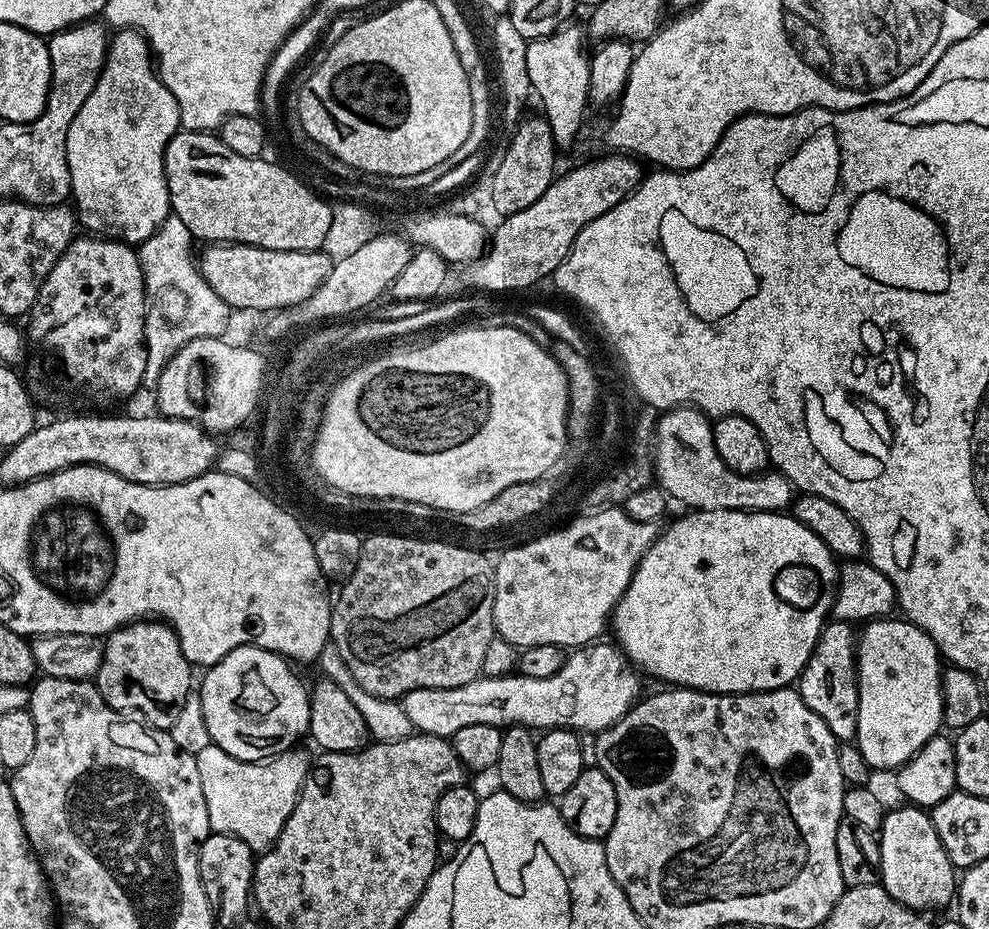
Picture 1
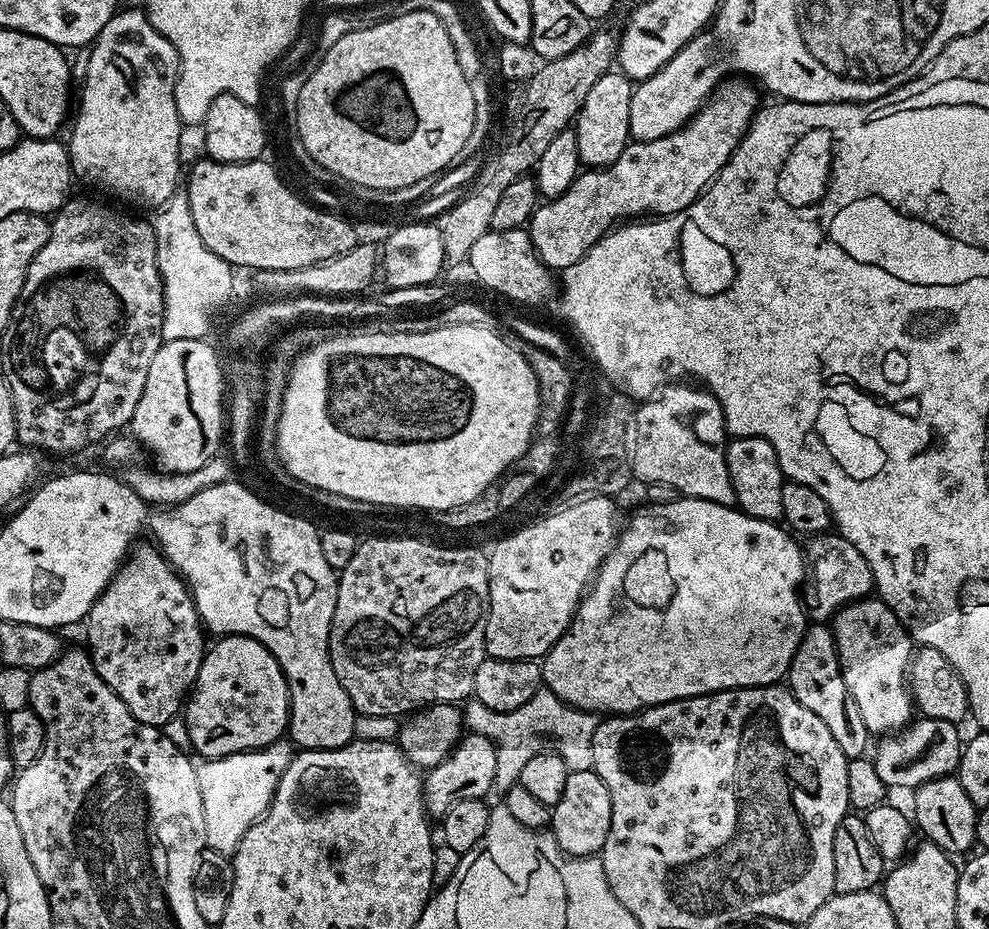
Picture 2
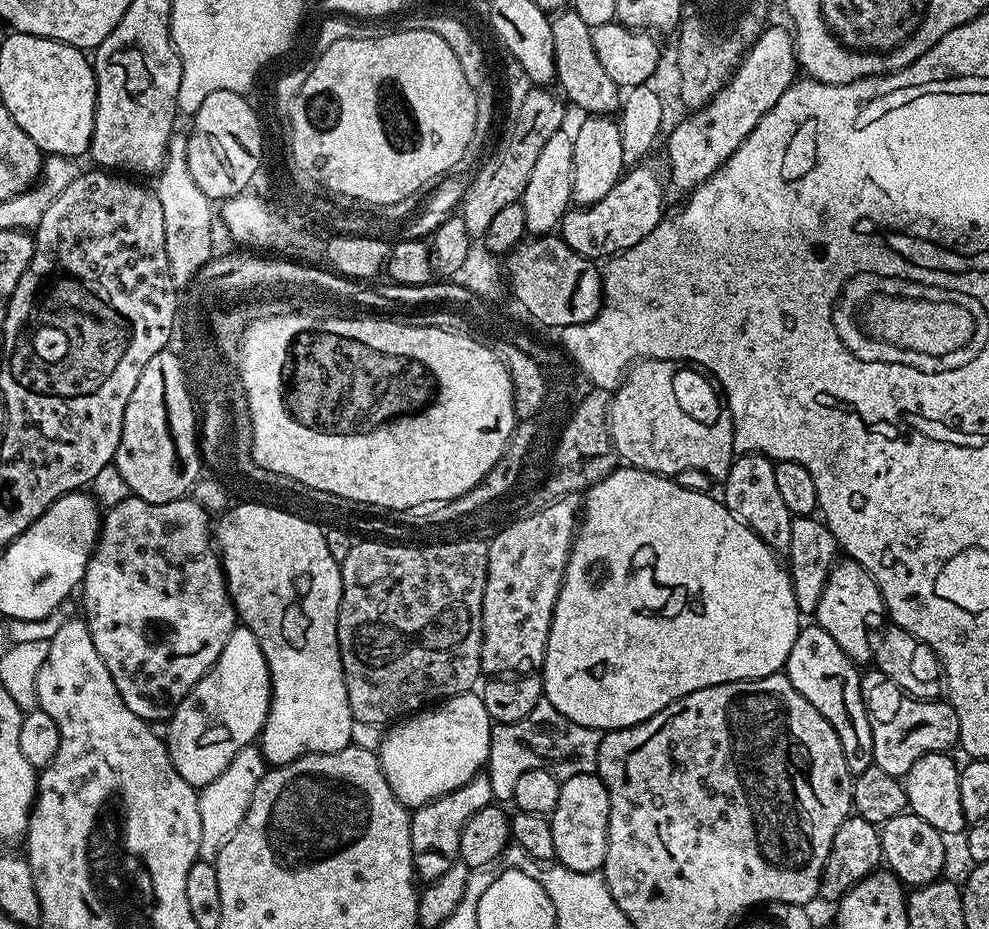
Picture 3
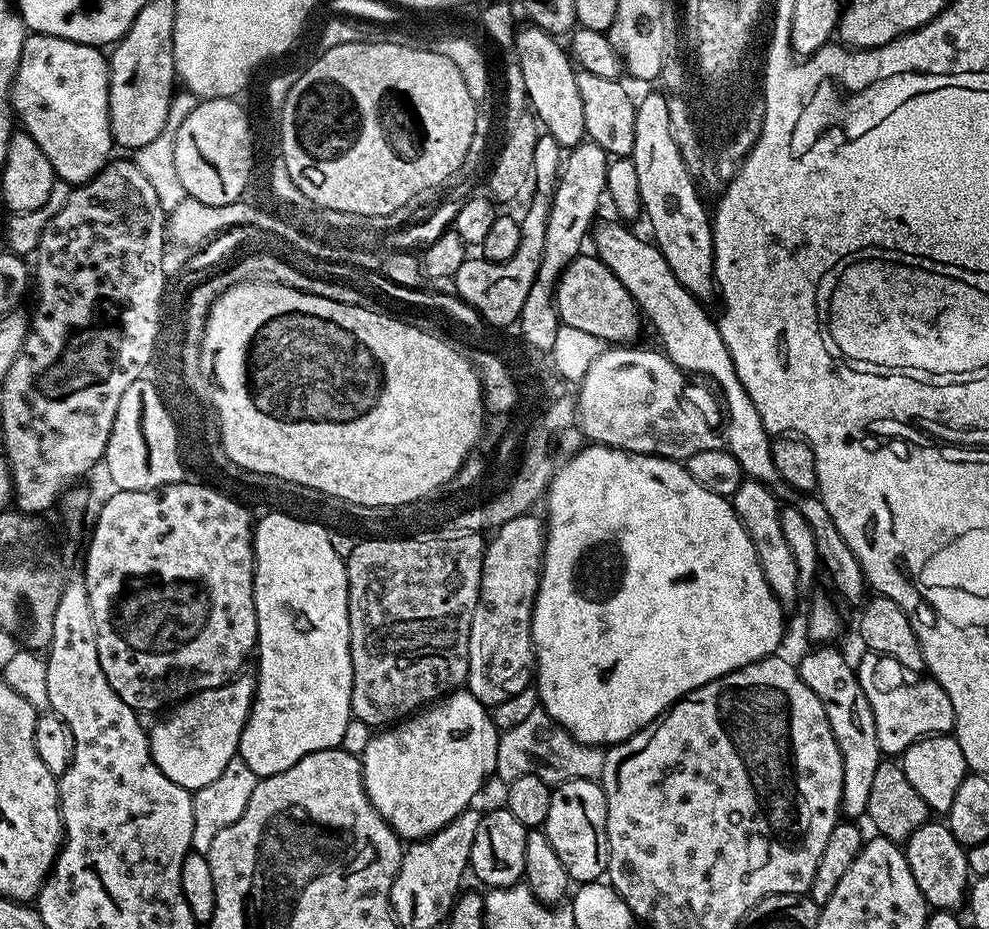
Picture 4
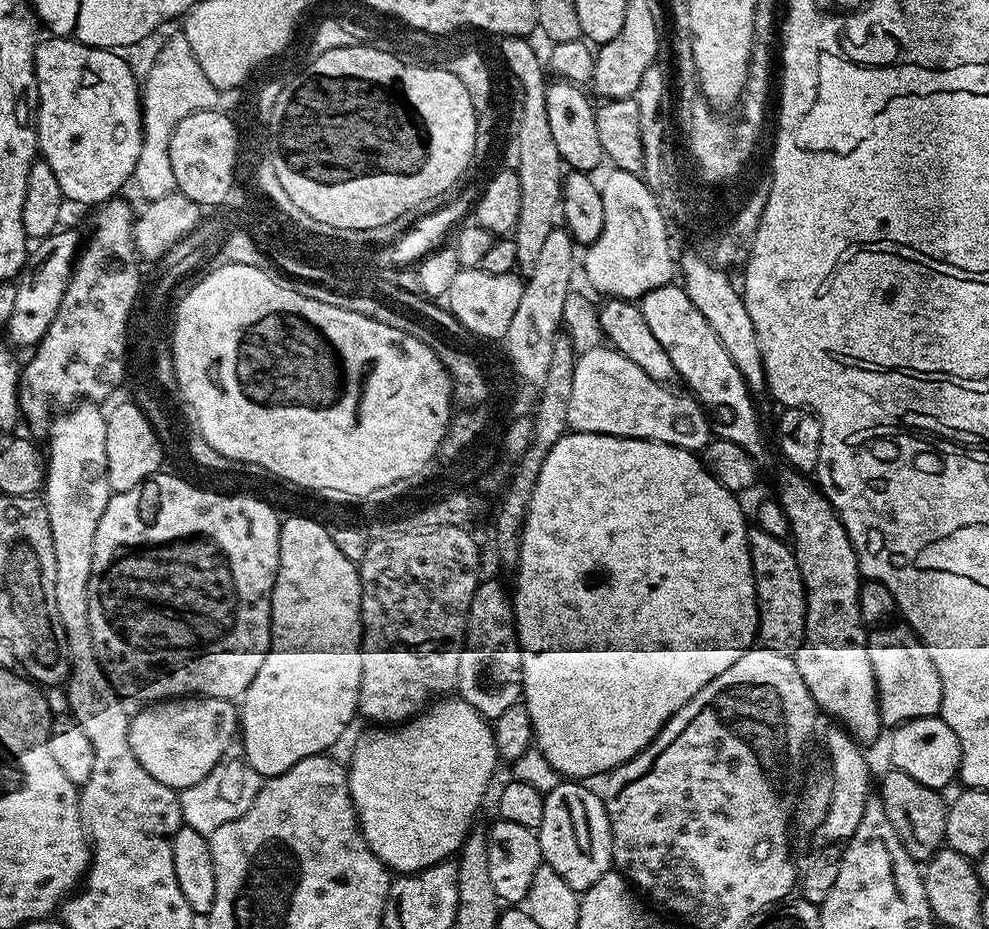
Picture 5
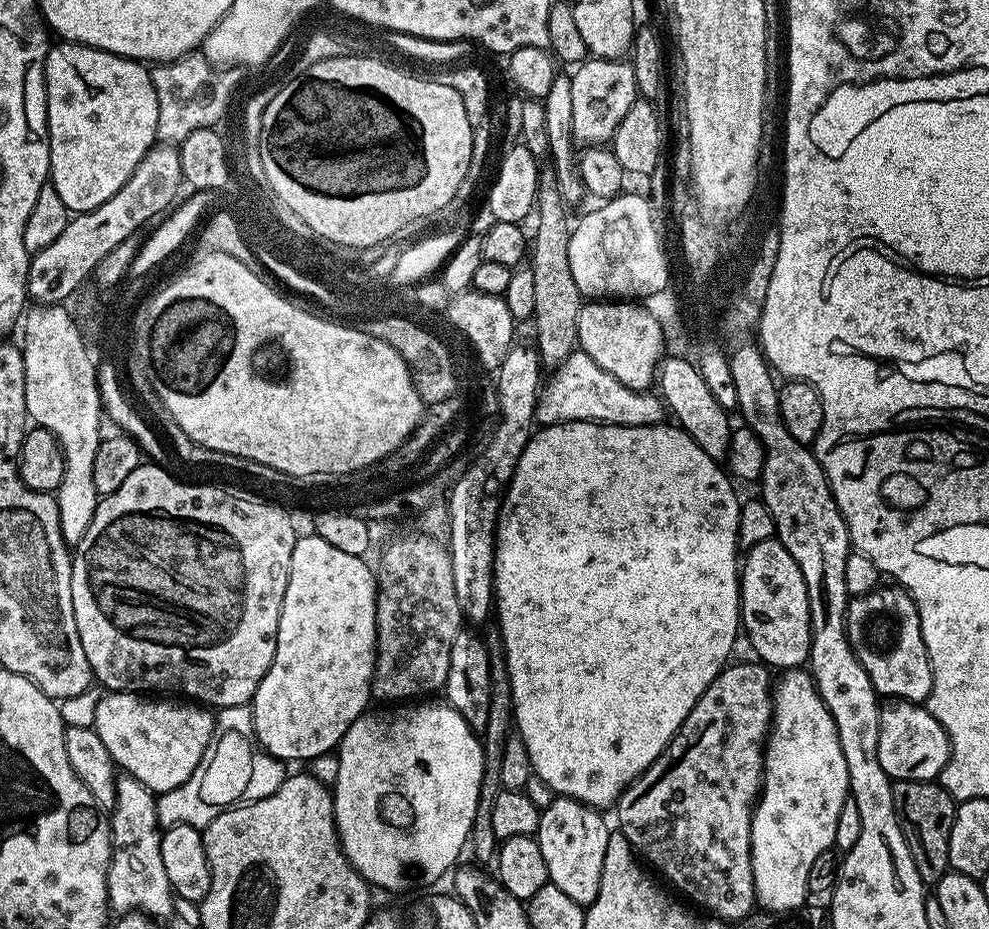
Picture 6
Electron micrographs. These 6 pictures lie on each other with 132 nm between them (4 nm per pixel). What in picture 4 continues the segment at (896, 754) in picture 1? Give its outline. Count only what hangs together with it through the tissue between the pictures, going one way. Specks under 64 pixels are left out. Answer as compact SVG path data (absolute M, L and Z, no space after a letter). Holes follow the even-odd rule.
M601 219L591 233L591 243L596 243L595 255L611 272L630 290L634 302L639 306L643 319L652 323L656 336L660 339L659 347L664 355L674 362L674 366L685 374L693 372L696 376L705 376L720 391L724 399L724 428L722 427L722 444L728 453L737 459L743 475L749 480L757 480L771 488L776 499L781 502L794 501L794 507L810 522L810 530L814 530L814 546L818 546L818 558L822 562L823 571L828 571L832 584L848 600L863 601L866 596L864 572L860 569L858 558L846 546L846 538L838 534L838 526L834 526L834 518L830 518L830 510L820 501L819 495L800 494L778 474L778 466L774 466L772 453L773 437L762 426L762 418L758 410L754 410L754 402L750 402L750 394L742 386L738 378L738 370L734 370L734 362L730 358L730 350L722 338L717 321L704 313L699 299L687 292L674 278L666 258L655 243L635 236L628 228L623 228L619 219Z

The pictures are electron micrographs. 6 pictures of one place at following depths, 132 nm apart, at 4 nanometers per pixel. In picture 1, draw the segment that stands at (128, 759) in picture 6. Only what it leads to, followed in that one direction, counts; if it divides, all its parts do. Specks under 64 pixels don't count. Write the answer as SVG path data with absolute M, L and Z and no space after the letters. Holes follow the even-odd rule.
M244 644L241 648L230 650L230 654L222 657L217 664L211 665L207 669L208 672L204 676L204 681L199 681L198 692L200 688L200 716L204 719L204 728L208 731L207 739L211 743L217 744L222 750L226 750L226 754L230 754L239 760L270 760L272 757L282 754L288 748L295 748L301 743L300 739L309 735L308 723L310 722L310 699L309 685L304 685L294 673L291 672L289 661L285 657L279 656L277 652L271 652L265 648L259 648L253 644Z

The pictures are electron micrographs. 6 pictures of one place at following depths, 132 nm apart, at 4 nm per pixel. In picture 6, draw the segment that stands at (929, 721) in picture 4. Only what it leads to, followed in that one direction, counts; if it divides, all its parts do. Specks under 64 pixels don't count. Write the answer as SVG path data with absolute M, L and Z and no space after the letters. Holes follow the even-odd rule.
M881 586L875 588L870 594L853 596L849 599L848 613L846 614L848 641L858 658L858 662L862 662L870 682L881 697L888 696L884 698L924 702L927 701L932 689L932 663L928 661L928 655L926 654L918 610L903 588L899 586L891 587Z

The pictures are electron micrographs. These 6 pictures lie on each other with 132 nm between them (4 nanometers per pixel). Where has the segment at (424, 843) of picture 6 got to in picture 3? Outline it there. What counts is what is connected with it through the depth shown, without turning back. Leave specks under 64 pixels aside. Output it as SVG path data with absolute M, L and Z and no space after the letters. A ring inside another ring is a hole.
M475 691L450 696L435 706L425 707L393 723L384 732L384 740L378 749L380 765L386 774L386 782L390 782L390 790L394 790L396 797L409 809L415 810L450 790L456 790L458 786L464 786L470 778L481 775L490 754L493 723L490 714L486 714L482 698Z

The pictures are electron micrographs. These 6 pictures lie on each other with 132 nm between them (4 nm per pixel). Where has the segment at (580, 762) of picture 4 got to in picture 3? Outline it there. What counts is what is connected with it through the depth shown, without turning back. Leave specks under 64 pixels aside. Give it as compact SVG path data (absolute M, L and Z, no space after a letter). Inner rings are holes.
M546 699L538 702L522 722L492 725L490 754L486 765L486 775L490 778L490 790L493 794L510 794L526 770L550 770L561 782L575 776L591 776L598 766L601 729L590 726L578 726L570 722L566 714L558 714L554 706Z

